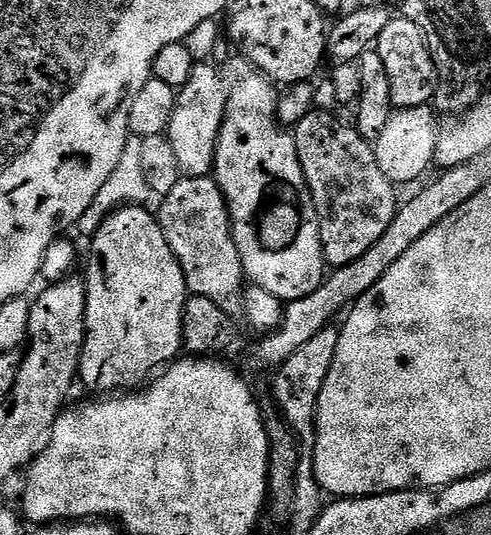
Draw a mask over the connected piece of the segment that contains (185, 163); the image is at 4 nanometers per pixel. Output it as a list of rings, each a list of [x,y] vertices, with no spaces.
[[[213,62],[194,63],[187,86],[183,86],[177,93],[175,114],[171,114],[167,135],[175,150],[175,159],[179,161],[182,176],[207,176],[213,170],[217,139],[229,97],[227,80],[217,73],[215,65]]]

